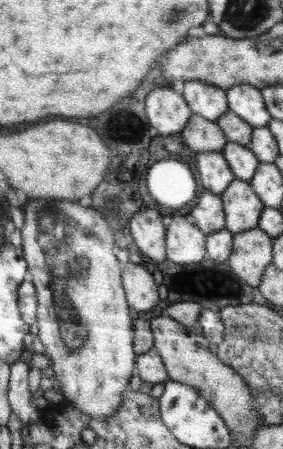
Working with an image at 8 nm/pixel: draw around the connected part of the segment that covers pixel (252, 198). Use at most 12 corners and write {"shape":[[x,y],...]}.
{"shape":[[249,181],[220,198],[233,235],[256,228],[265,204]]}

